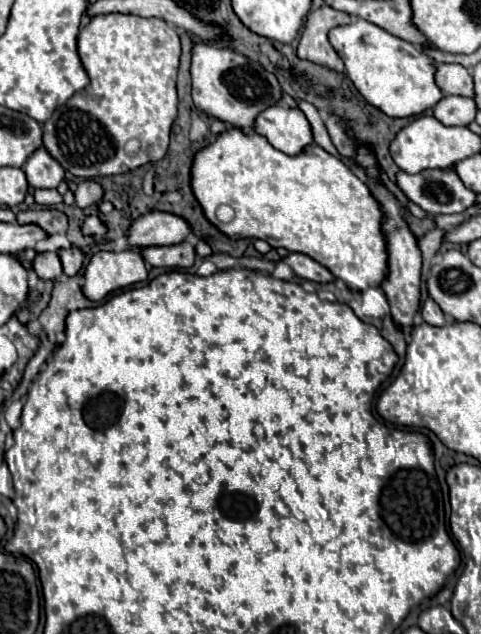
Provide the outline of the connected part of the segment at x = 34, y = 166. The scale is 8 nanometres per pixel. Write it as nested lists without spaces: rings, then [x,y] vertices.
[[[39,148],[27,158],[27,162],[23,164],[23,172],[29,186],[33,188],[57,188],[65,178],[65,170],[59,166],[59,162],[55,162],[55,158],[51,158],[45,148]]]

